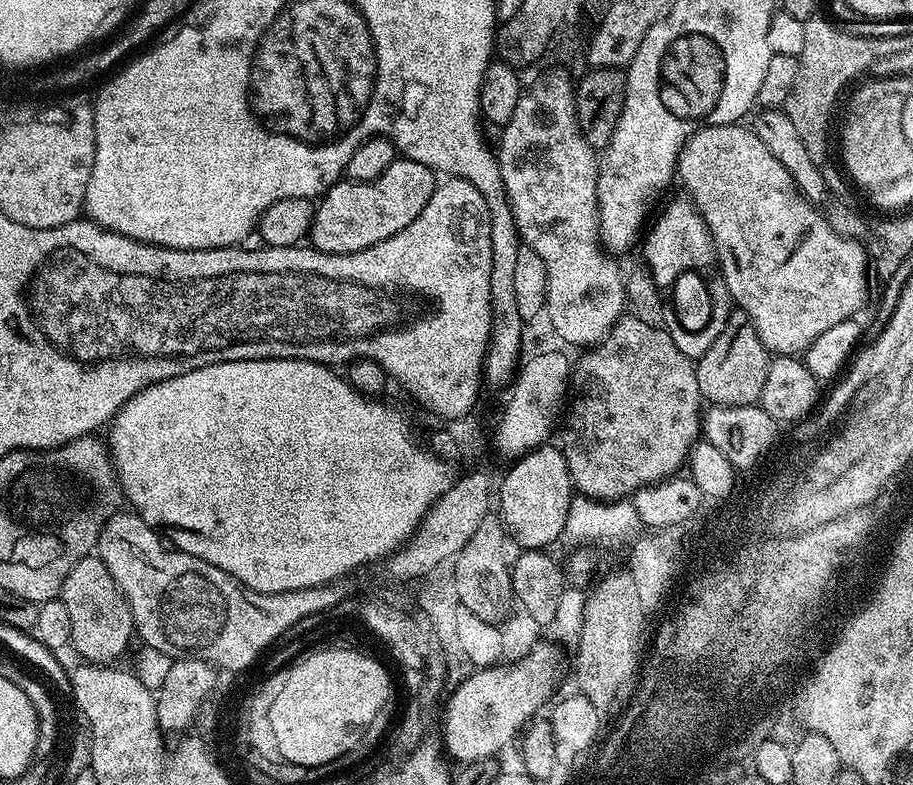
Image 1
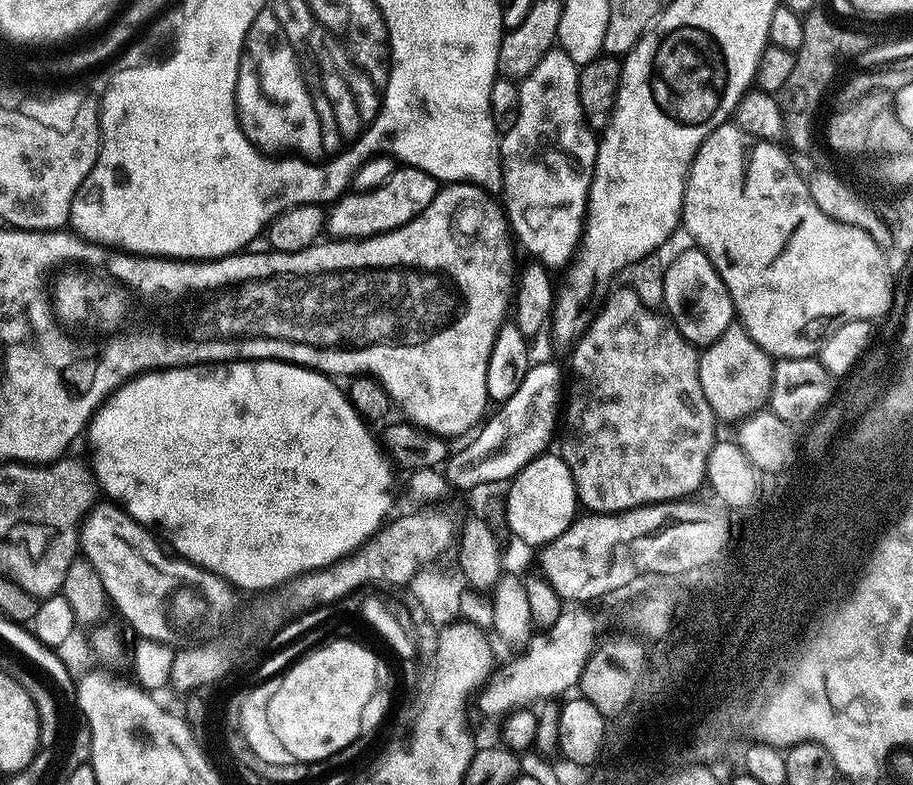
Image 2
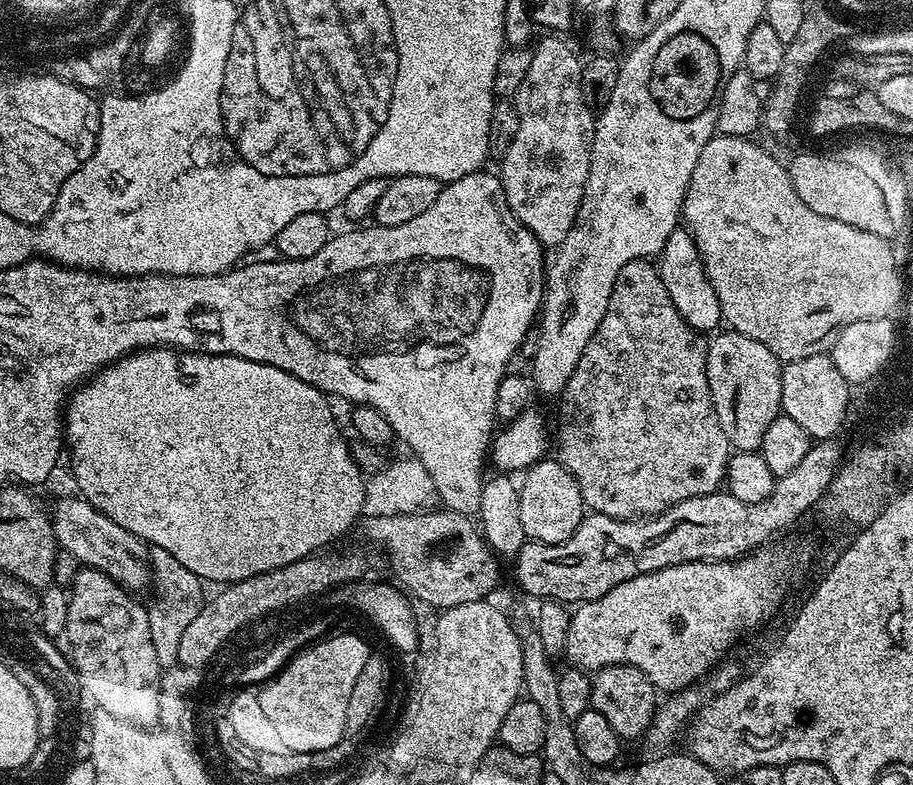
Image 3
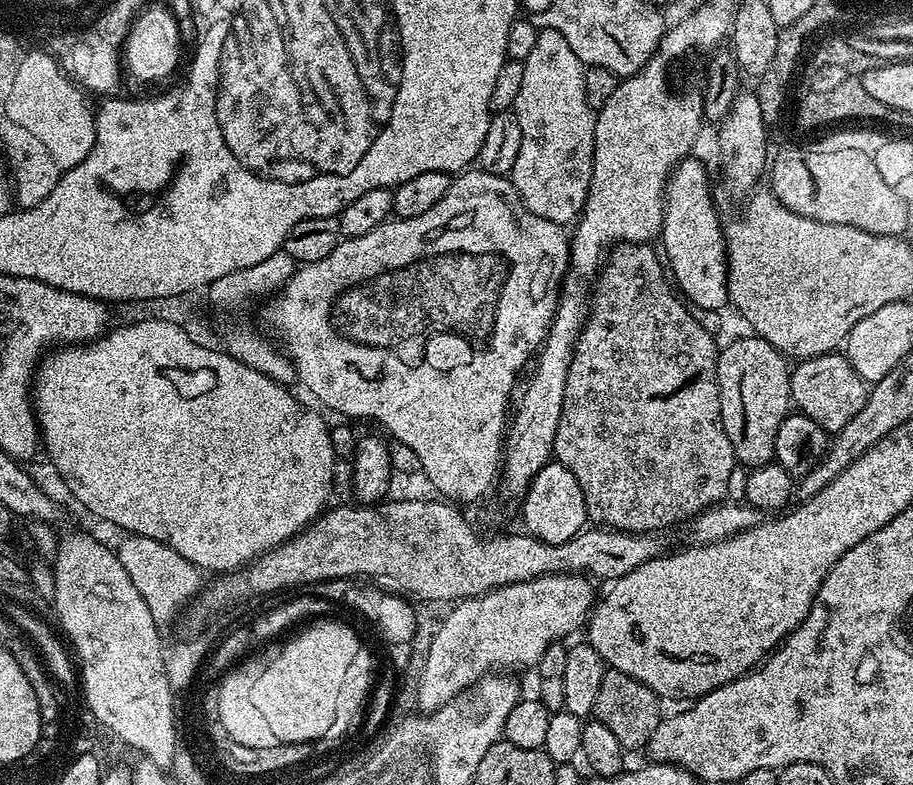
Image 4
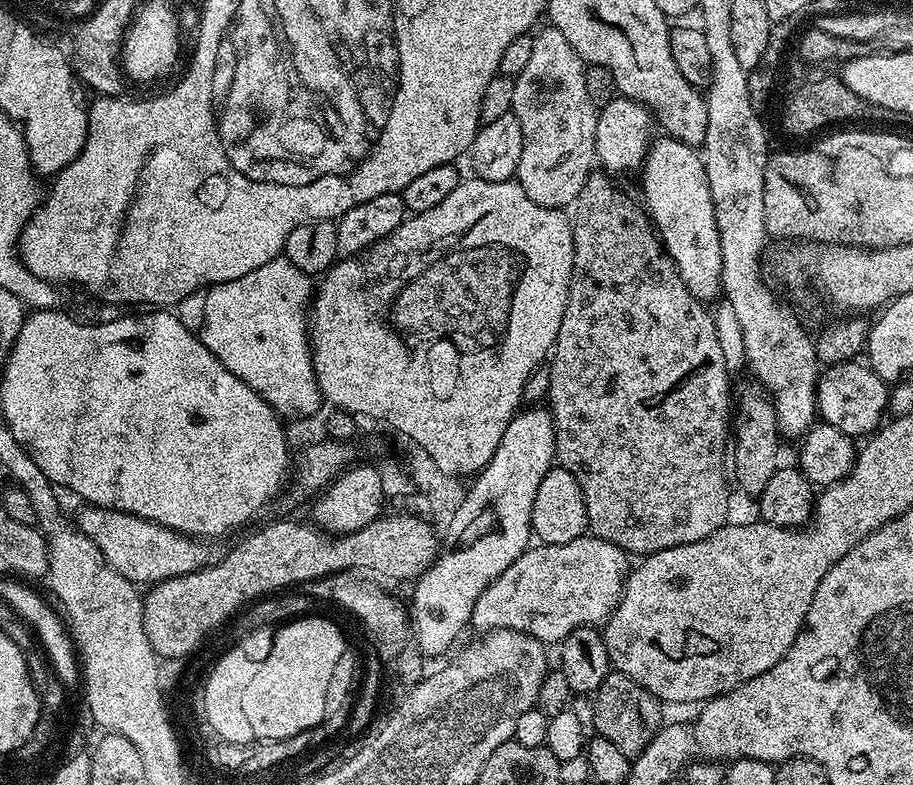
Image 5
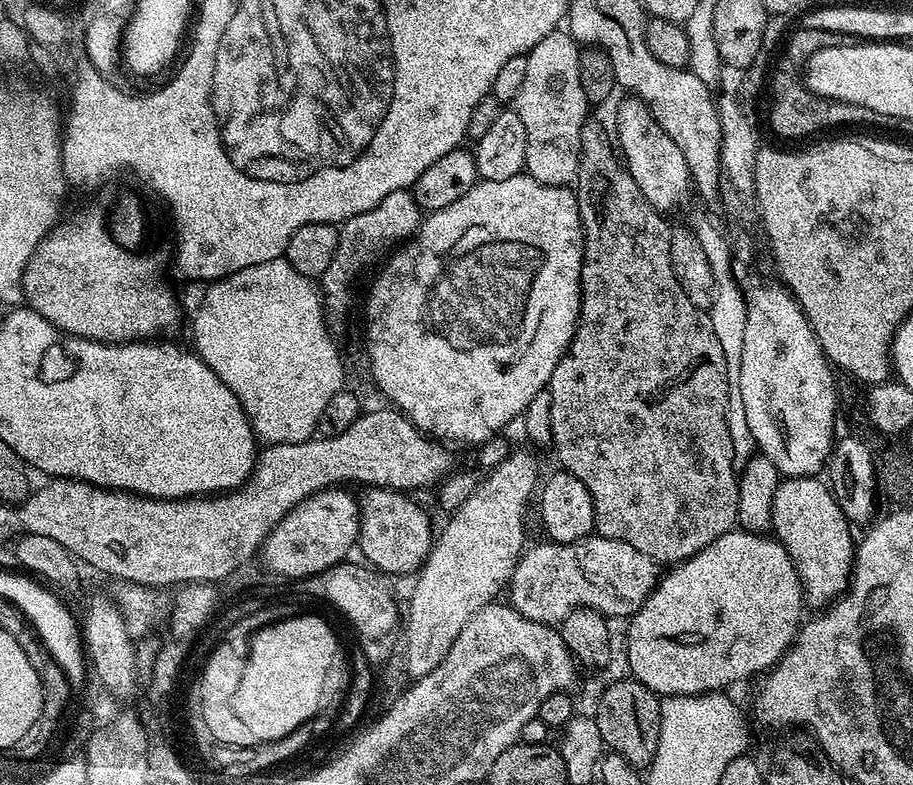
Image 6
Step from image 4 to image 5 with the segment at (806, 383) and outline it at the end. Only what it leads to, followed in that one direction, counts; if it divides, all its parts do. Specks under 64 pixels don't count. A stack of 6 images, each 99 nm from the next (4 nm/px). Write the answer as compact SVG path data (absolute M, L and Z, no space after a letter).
M845 360L842 364L833 364L821 371L816 382L816 409L823 423L838 426L842 434L867 438L885 423L884 412L889 411L889 393L889 385L867 363Z

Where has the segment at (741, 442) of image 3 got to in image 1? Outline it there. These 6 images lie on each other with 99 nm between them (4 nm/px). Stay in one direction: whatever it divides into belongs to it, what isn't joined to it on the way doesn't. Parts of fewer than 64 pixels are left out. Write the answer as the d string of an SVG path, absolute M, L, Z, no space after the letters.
M729 319L722 334L699 357L696 377L701 397L709 405L746 407L755 405L761 399L767 378L770 353L758 338L754 326L747 319Z

